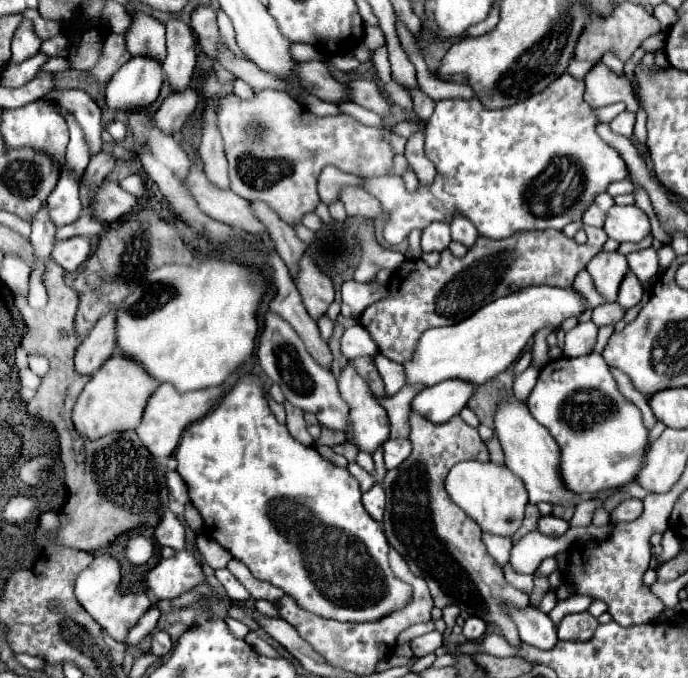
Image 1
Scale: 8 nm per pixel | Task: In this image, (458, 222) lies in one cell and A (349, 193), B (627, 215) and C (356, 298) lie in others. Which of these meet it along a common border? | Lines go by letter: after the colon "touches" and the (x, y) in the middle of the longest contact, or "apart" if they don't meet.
A: apart
B: apart
C: apart

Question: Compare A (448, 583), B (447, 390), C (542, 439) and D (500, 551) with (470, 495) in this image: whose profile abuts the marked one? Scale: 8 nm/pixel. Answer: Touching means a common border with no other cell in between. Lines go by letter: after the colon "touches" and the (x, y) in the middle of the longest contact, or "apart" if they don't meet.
A: touches (453, 500)
B: apart
C: touches (519, 479)
D: touches (497, 534)

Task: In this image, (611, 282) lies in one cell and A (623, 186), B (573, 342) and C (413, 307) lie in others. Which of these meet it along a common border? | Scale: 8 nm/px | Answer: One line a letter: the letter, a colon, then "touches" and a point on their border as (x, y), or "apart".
A: apart
B: apart
C: touches (591, 259)

